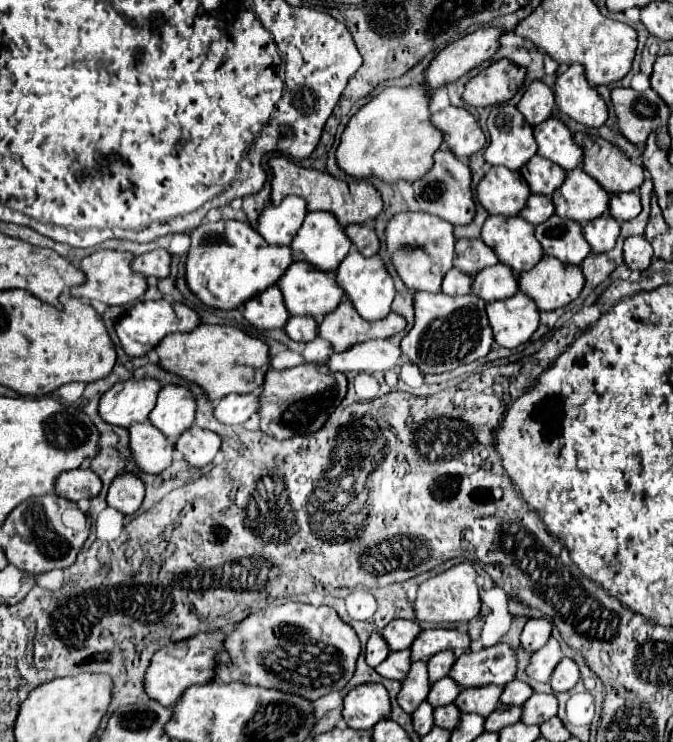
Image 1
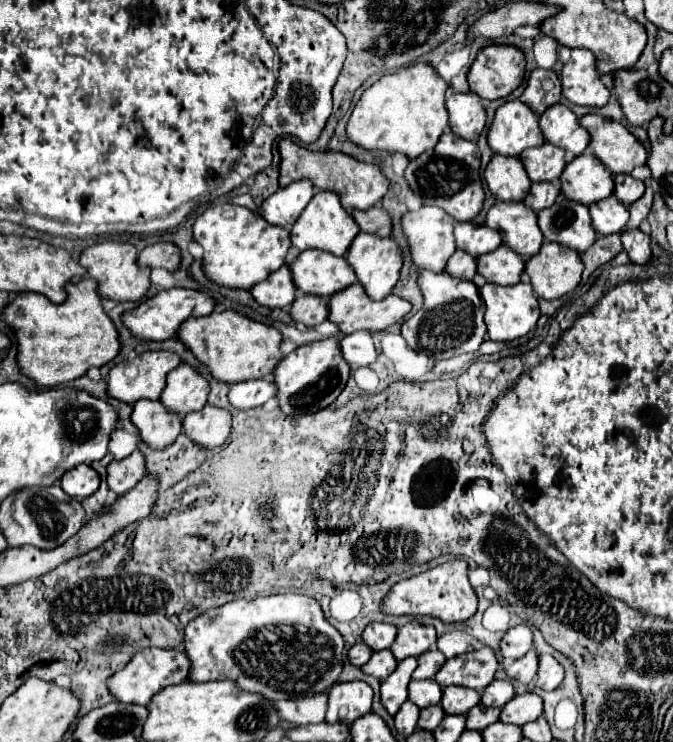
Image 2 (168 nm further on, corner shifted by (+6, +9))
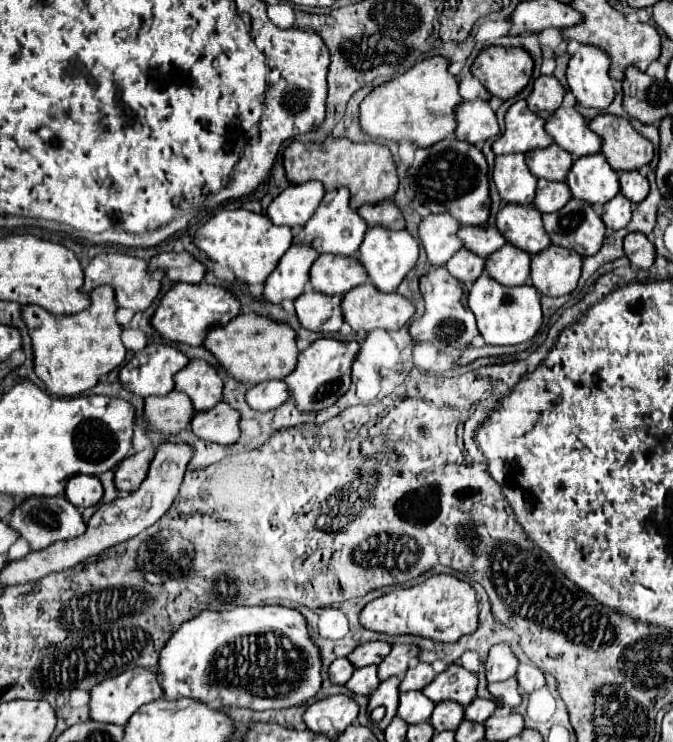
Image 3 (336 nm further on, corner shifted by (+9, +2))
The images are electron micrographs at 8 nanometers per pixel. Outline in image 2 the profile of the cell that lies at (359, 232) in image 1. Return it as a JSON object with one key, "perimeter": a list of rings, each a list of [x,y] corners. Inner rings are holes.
{"perimeter":[[[372,206],[370,210],[352,210],[354,220],[360,224],[362,232],[372,232],[378,236],[390,236],[392,218],[382,206]]]}

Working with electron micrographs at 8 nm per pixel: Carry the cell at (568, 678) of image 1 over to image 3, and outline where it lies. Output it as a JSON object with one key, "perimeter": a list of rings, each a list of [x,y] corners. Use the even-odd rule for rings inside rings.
{"perimeter":[[[519,665],[517,669],[517,681],[525,693],[533,693],[535,689],[545,687],[545,675],[535,665]]]}

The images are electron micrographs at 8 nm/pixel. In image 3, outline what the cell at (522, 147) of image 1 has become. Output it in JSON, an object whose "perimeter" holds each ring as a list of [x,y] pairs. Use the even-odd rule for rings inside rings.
{"perimeter":[[[525,99],[513,103],[505,113],[505,131],[493,143],[493,153],[525,153],[537,147],[549,147],[553,139],[545,133],[543,123],[541,117],[527,109]]]}

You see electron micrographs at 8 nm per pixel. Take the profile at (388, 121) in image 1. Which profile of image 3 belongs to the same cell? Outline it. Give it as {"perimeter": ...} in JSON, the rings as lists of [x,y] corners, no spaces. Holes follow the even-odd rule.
{"perimeter":[[[433,57],[417,63],[403,75],[375,87],[359,107],[361,131],[375,139],[411,141],[417,147],[431,147],[447,139],[455,131],[453,107],[463,101],[459,95],[457,79],[447,71],[447,59]]]}

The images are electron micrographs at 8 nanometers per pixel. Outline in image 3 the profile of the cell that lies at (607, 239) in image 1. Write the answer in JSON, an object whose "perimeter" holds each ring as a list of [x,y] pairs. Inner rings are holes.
{"perimeter":[[[619,193],[615,195],[609,203],[605,203],[601,207],[601,219],[607,227],[607,231],[617,231],[617,229],[623,229],[629,221],[631,221],[631,203]]]}

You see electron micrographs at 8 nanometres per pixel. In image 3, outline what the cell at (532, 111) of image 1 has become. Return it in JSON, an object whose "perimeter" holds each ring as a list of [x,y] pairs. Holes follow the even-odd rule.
{"perimeter":[[[541,75],[533,83],[533,91],[527,97],[527,105],[531,111],[537,111],[543,119],[547,119],[553,111],[561,107],[565,89],[553,75]]]}

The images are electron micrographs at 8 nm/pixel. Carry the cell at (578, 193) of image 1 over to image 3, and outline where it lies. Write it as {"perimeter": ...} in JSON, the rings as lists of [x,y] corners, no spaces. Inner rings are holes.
{"perimeter":[[[601,153],[577,159],[567,175],[567,185],[571,185],[571,195],[575,199],[591,205],[603,205],[619,193],[617,173]]]}

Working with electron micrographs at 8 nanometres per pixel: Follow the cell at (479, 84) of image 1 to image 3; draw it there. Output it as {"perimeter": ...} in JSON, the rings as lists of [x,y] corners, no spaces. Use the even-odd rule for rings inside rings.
{"perimeter":[[[487,47],[473,61],[471,73],[493,97],[507,101],[527,87],[533,73],[533,59],[519,47]]]}

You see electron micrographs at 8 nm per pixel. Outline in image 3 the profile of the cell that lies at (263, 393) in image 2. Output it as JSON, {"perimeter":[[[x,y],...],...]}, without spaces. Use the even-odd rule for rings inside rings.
{"perimeter":[[[263,381],[253,385],[245,399],[255,411],[271,411],[289,399],[289,389],[283,381]]]}

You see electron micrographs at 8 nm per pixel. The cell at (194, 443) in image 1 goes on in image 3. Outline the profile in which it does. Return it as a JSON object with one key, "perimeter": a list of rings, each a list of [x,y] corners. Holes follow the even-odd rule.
{"perimeter":[[[221,401],[205,413],[195,413],[191,419],[191,431],[205,441],[233,445],[239,439],[239,413]]]}

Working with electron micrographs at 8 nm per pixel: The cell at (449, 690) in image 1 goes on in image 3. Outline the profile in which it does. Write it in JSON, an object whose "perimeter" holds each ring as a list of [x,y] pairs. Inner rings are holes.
{"perimeter":[[[407,691],[407,693],[401,693],[399,697],[397,715],[411,725],[423,723],[423,721],[429,721],[433,707],[435,703],[429,697],[425,697],[421,691]]]}

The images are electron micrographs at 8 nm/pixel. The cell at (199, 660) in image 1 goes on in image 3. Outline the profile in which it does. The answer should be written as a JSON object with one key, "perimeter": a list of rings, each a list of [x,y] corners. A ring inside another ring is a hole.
{"perimeter":[[[133,667],[129,671],[123,671],[117,677],[101,681],[97,687],[91,691],[91,719],[101,721],[101,723],[121,723],[125,725],[129,717],[145,703],[151,703],[163,695],[163,689],[157,681],[157,671],[147,669],[147,667]]]}

